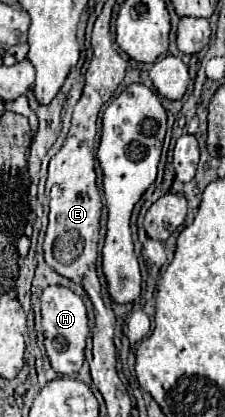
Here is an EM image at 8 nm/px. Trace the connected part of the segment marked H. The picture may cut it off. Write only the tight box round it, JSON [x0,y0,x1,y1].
[40,286,90,376]

